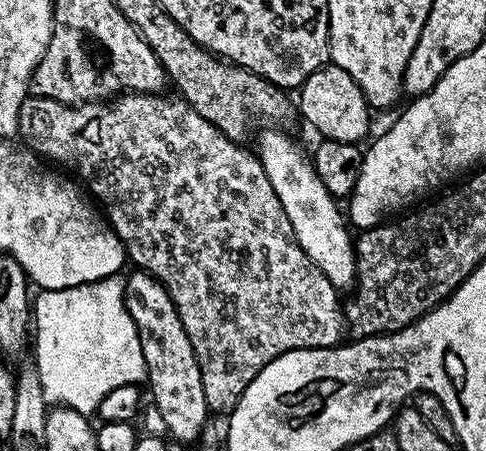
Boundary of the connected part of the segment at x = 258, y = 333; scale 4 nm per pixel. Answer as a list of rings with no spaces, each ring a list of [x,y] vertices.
[[[128,91],[104,102],[72,105],[30,94],[26,96],[25,105],[21,107],[17,131],[20,139],[25,139],[22,141],[29,151],[37,153],[42,158],[48,158],[54,165],[62,164],[62,166],[57,165],[62,169],[70,168],[65,170],[72,173],[78,181],[83,182],[84,187],[99,201],[107,222],[115,229],[122,246],[125,247],[126,257],[132,263],[134,260],[137,263],[134,265],[140,271],[148,272],[159,283],[165,285],[166,292],[173,299],[174,308],[178,311],[179,320],[187,332],[187,338],[190,339],[194,356],[201,367],[208,411],[213,414],[215,412],[228,414],[235,410],[239,398],[245,393],[255,374],[259,374],[259,370],[267,366],[267,362],[296,348],[338,347],[343,340],[341,331],[344,333],[347,328],[343,315],[343,300],[342,297],[337,297],[340,296],[338,289],[333,288],[331,282],[327,282],[325,275],[313,265],[311,258],[307,258],[307,254],[299,246],[291,230],[291,222],[287,222],[287,214],[283,214],[283,202],[275,198],[275,190],[256,155],[250,149],[248,152],[247,149],[241,148],[245,146],[238,141],[228,140],[218,128],[211,126],[211,122],[207,122],[207,118],[200,116],[185,99],[172,100],[165,95]]]

